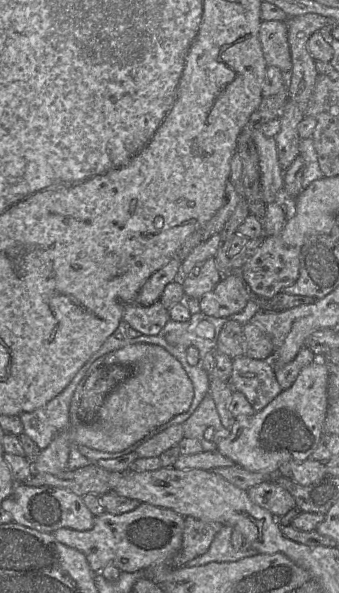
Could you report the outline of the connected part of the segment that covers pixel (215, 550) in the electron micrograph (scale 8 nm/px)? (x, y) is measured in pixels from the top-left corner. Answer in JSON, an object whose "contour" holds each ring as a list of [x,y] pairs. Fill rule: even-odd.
{"contour":[[[223,526],[215,535],[208,551],[188,561],[185,566],[202,566],[210,562],[234,562],[258,554],[253,548],[245,551],[235,549],[231,542],[232,531],[232,527]]]}

